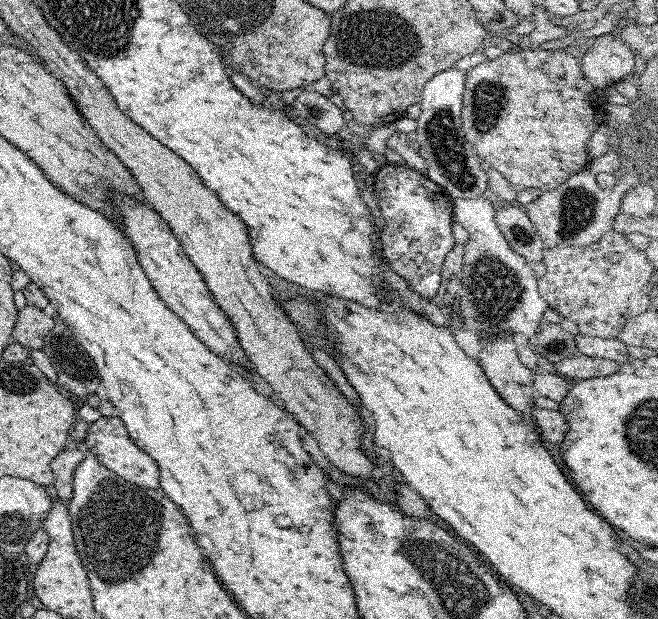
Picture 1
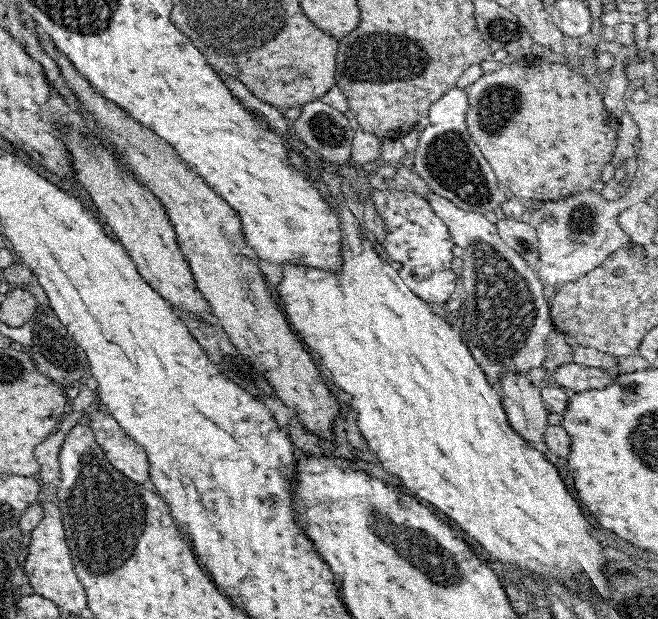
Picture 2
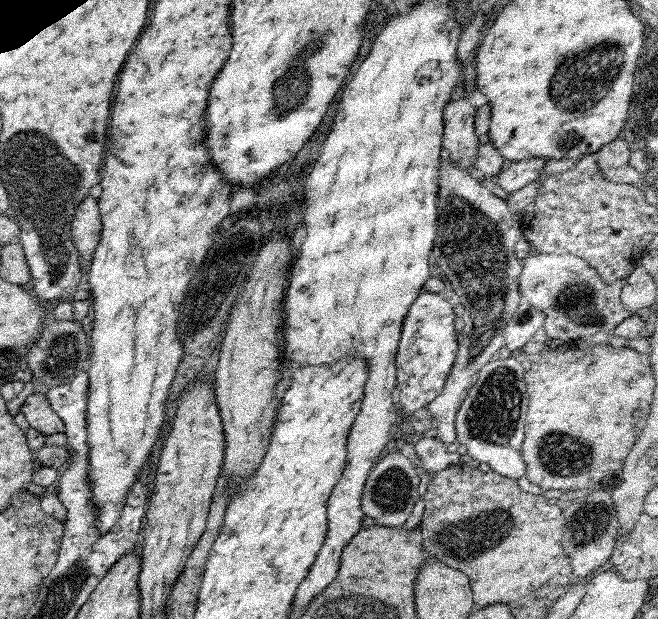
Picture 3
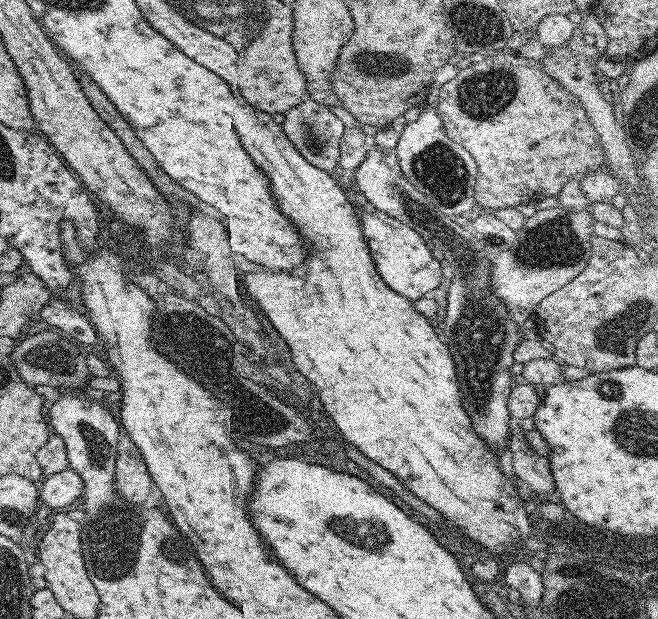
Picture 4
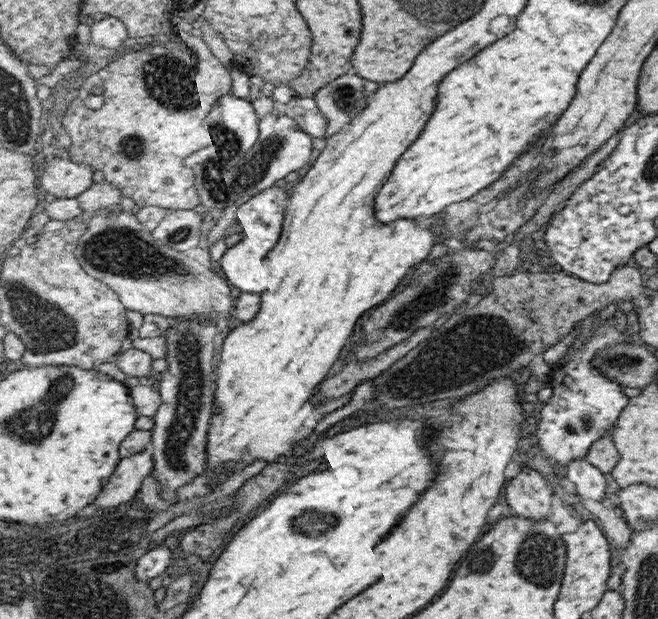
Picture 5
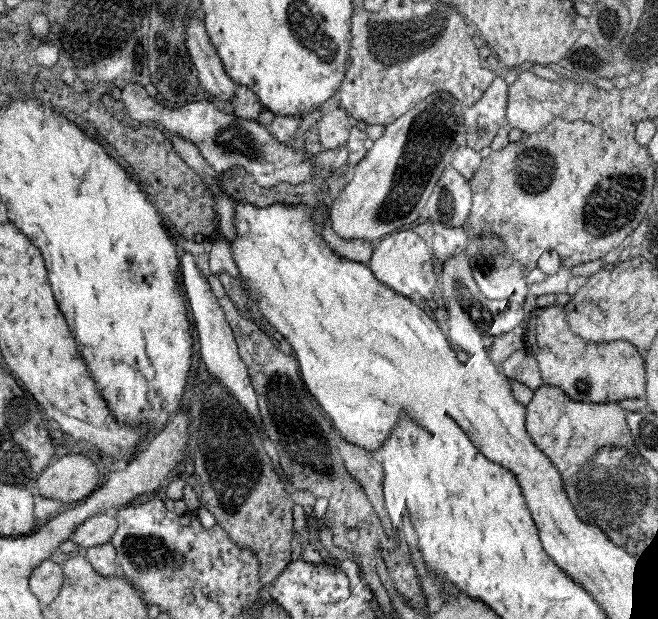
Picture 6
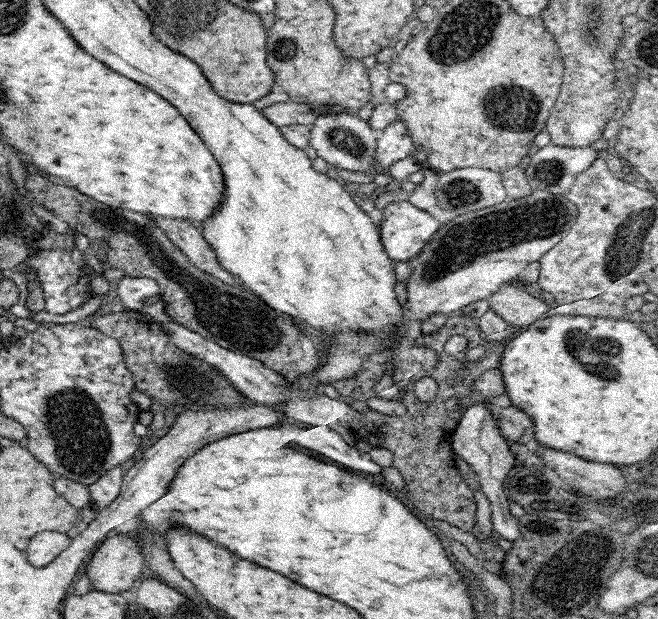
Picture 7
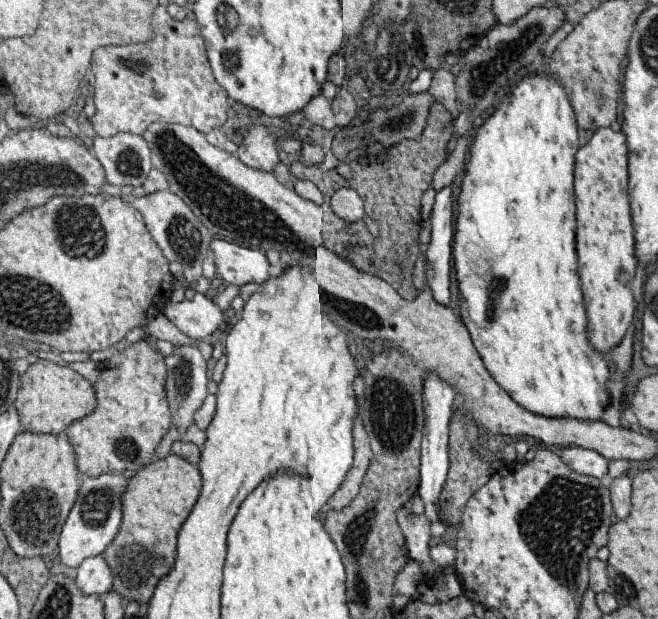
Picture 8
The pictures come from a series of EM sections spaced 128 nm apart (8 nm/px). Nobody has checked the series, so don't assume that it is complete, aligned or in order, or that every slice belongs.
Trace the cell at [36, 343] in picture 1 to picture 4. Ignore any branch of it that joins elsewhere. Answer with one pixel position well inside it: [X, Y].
[20, 302]

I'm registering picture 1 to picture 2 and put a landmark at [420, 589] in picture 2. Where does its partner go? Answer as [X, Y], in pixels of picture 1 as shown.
[431, 604]

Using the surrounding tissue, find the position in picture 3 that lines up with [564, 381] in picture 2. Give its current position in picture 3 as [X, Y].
[514, 170]

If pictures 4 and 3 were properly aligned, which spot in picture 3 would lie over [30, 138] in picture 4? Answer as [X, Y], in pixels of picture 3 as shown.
[115, 568]

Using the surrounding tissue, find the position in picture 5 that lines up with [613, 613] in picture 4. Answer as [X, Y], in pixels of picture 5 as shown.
[49, 610]

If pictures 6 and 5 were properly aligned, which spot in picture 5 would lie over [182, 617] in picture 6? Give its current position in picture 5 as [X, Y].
[646, 360]

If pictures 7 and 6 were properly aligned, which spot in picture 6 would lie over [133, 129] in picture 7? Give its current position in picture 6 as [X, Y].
[485, 525]

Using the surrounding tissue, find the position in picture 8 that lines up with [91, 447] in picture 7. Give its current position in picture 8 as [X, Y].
[569, 489]

